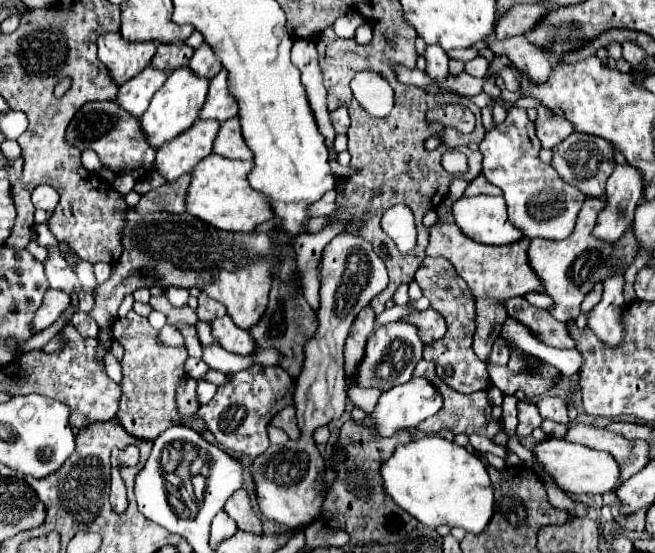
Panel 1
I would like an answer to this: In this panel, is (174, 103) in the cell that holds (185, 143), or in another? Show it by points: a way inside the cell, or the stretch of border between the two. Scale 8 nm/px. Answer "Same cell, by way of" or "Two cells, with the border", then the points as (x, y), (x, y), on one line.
Two cells, with the border (156, 151), (165, 145), (166, 142), (172, 140), (172, 138), (177, 138), (180, 134), (186, 133), (186, 130), (189, 130), (198, 119)

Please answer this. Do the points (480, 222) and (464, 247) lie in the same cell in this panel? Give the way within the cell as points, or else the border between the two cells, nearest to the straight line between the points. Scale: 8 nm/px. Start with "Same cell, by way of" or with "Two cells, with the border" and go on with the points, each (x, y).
Two cells, with the border (454, 222), (468, 238), (471, 238), (471, 240), (479, 242), (480, 244), (487, 244), (492, 246), (510, 245), (512, 242), (519, 242), (523, 237)

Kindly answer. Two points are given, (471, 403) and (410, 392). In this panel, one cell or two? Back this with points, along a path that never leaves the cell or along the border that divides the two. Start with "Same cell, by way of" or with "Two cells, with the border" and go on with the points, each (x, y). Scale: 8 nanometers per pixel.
Two cells, with the border (413, 377), (427, 378), (428, 382), (431, 382), (442, 395), (443, 400), (443, 408), (434, 417), (428, 418), (419, 426), (416, 426), (416, 429)

